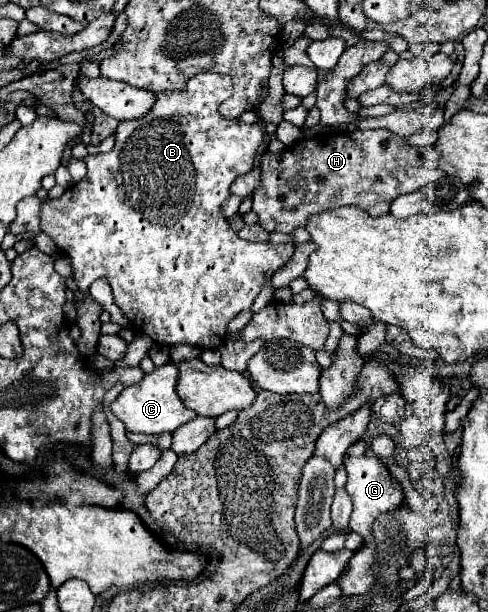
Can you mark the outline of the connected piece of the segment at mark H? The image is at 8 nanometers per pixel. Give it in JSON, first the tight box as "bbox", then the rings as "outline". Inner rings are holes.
{"bbox":[252,129,442,233],"outline":[[[386,129],[324,133],[324,137],[310,137],[308,141],[298,141],[282,153],[264,153],[260,165],[260,185],[252,193],[252,211],[258,215],[258,225],[262,229],[280,233],[292,233],[296,227],[304,227],[310,215],[342,205],[356,205],[368,211],[372,217],[380,217],[390,211],[390,205],[396,197],[438,181],[442,177],[438,169],[438,159],[440,153],[436,149],[412,147]]]}

